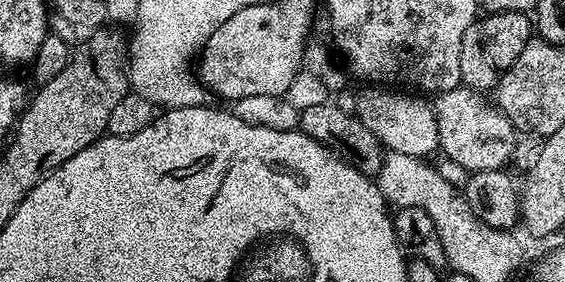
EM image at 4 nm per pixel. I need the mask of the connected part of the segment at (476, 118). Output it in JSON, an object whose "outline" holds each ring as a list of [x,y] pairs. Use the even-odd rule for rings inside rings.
{"outline":[[[462,84],[433,98],[439,129],[438,149],[444,159],[455,161],[468,172],[504,169],[515,150],[515,127],[495,105],[483,98],[486,97],[480,91],[468,90]]]}

